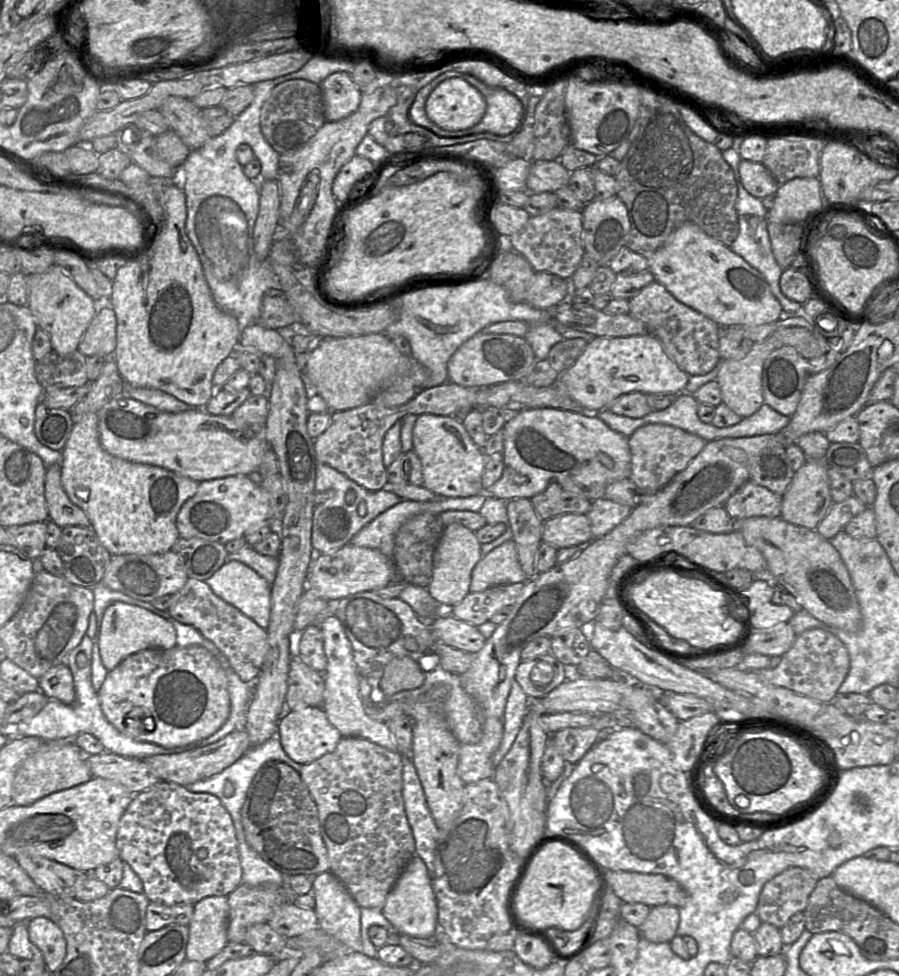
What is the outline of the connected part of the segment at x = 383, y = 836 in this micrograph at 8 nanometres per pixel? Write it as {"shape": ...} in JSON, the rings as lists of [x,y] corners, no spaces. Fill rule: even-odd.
{"shape":[[[343,737],[336,748],[304,764],[300,777],[318,810],[320,832],[327,848],[330,871],[362,908],[382,909],[406,864],[415,855],[415,840],[402,795],[402,754],[360,737]]]}

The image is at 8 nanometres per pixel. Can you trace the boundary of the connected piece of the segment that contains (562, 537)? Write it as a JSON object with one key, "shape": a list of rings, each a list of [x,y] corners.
{"shape":[[[565,513],[543,522],[542,541],[556,549],[584,547],[593,539],[586,514]]]}

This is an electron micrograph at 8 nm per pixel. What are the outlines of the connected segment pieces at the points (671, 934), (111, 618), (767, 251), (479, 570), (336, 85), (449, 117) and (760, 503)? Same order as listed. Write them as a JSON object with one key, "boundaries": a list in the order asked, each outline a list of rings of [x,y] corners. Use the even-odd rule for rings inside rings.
{"boundaries":[[[[670,905],[651,907],[646,920],[638,927],[641,937],[652,943],[670,943],[677,935],[679,908]]],[[[114,602],[103,614],[98,645],[102,664],[111,671],[126,657],[141,650],[171,649],[177,646],[176,630],[168,620],[147,609],[124,602]]],[[[748,215],[739,216],[738,235],[729,249],[763,275],[784,313],[795,313],[802,308],[802,304],[788,299],[781,292],[779,282],[783,269],[772,254],[767,223],[766,218],[760,218],[755,234],[750,235]]],[[[510,539],[476,564],[471,575],[470,593],[500,585],[525,583],[527,580],[518,560],[516,544]]],[[[334,72],[319,85],[322,91],[326,121],[338,121],[358,109],[362,92],[349,73]]],[[[451,77],[439,83],[428,96],[425,111],[429,119],[448,131],[478,124],[486,111],[481,92],[467,81]]],[[[752,481],[746,482],[724,503],[724,509],[734,521],[751,517],[779,517],[782,496]]]]}

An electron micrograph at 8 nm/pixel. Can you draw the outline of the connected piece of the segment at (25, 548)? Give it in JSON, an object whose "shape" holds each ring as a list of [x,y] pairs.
{"shape":[[[36,522],[6,528],[19,549],[30,559],[38,560],[46,548],[46,522]]]}

